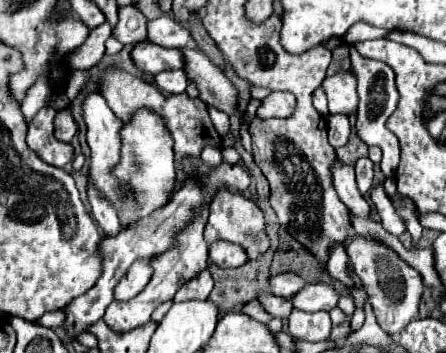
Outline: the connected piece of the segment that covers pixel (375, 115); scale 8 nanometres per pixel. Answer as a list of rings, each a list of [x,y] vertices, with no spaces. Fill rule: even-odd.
[[[351,52],[351,68],[357,78],[357,94],[359,94],[359,108],[357,108],[357,122],[355,122],[357,136],[367,146],[379,146],[383,150],[381,170],[387,178],[391,178],[399,164],[399,140],[385,128],[385,120],[395,112],[399,100],[399,92],[395,86],[395,72],[385,62],[363,58],[357,52]]]

